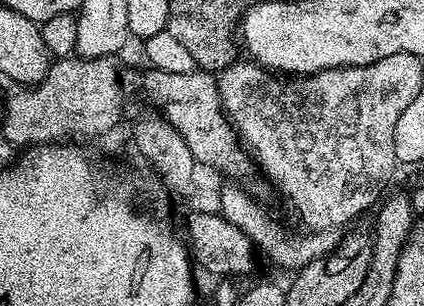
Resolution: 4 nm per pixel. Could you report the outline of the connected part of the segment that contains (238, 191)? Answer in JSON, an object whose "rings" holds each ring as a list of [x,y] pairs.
{"rings":[[[225,181],[220,190],[220,214],[226,220],[236,225],[238,229],[248,234],[249,238],[255,244],[255,247],[270,258],[271,262],[284,269],[297,272],[316,258],[329,256],[330,253],[337,251],[341,244],[342,234],[339,229],[325,228],[322,231],[303,233],[302,236],[294,238],[278,222],[276,222],[266,209],[259,206],[253,195],[250,195],[245,189],[235,181]]]}

